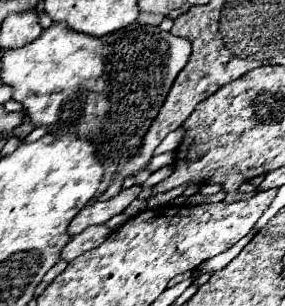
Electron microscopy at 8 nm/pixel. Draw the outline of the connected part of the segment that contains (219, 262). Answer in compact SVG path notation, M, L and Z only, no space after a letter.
M251 230L248 235L246 235L244 238L239 240L232 248L229 248L222 254L219 254L215 256L214 258L210 259L210 265L209 260L205 263L205 269L197 270L197 272L193 271L193 278L194 277L200 277L203 274L207 272L216 272L224 268L228 263L230 263L241 251L242 249L254 238L254 236L257 234L256 230Z

